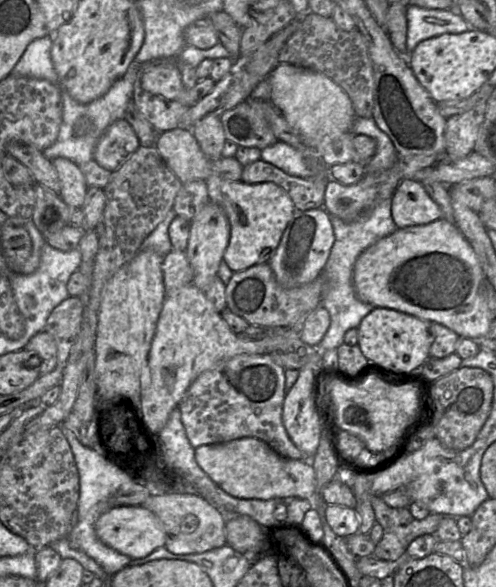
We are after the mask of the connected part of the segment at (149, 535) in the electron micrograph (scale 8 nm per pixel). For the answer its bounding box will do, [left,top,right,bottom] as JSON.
[95,506,166,559]

